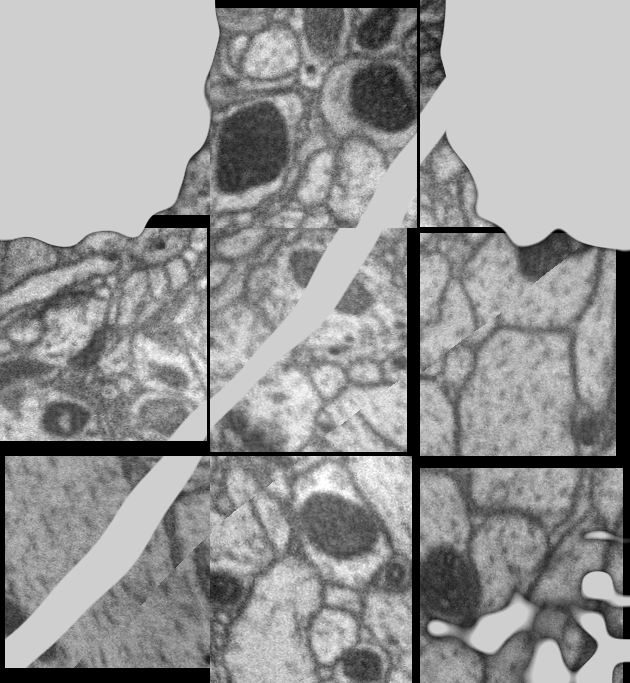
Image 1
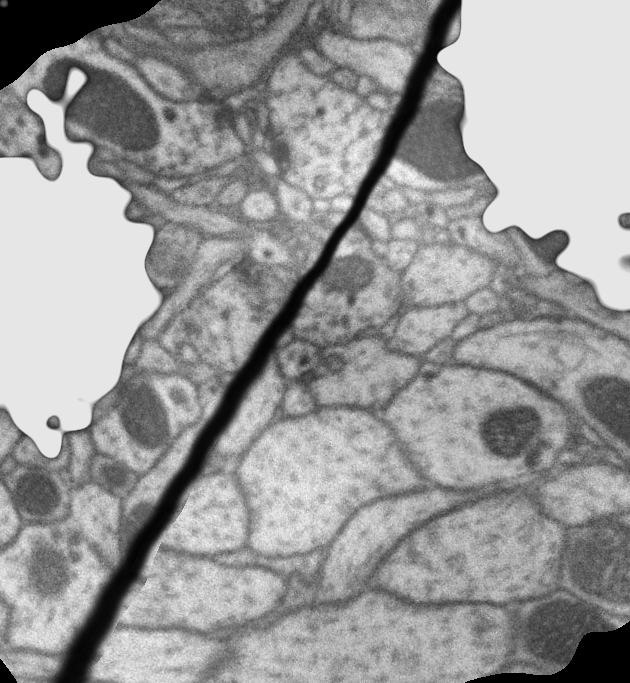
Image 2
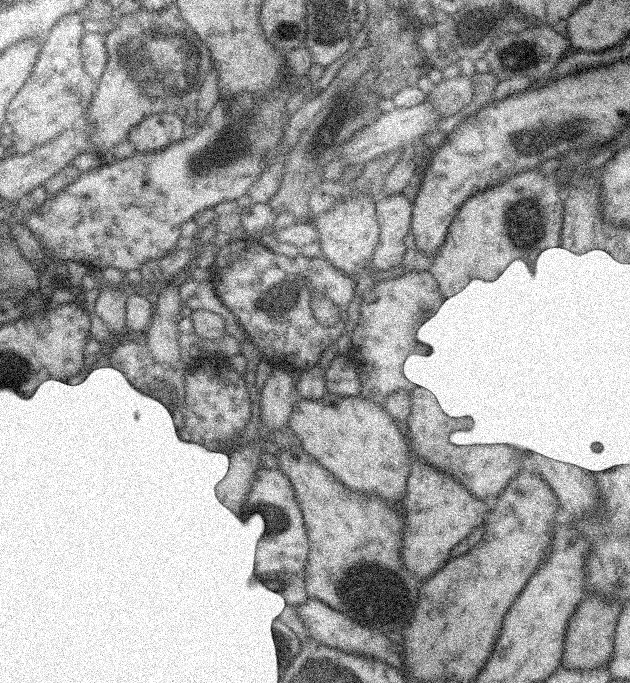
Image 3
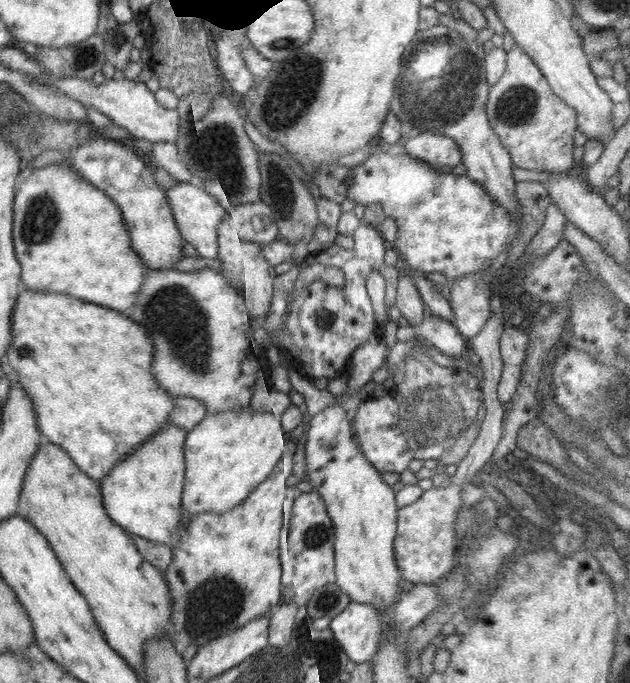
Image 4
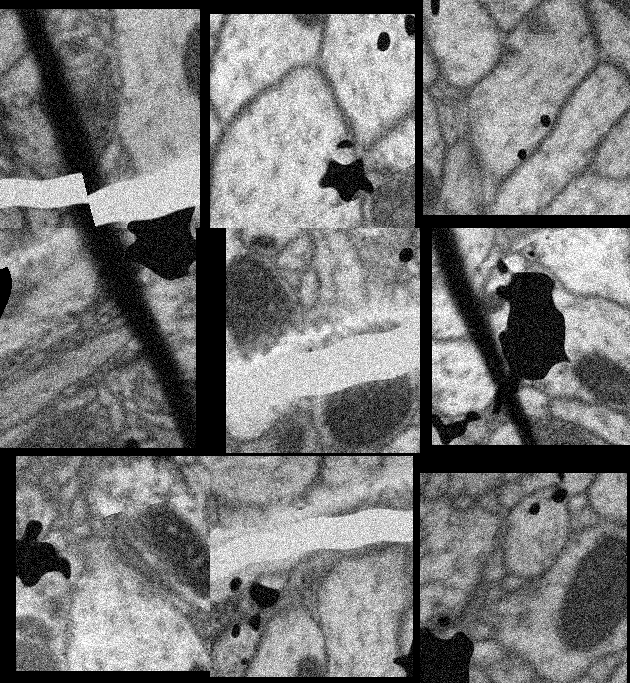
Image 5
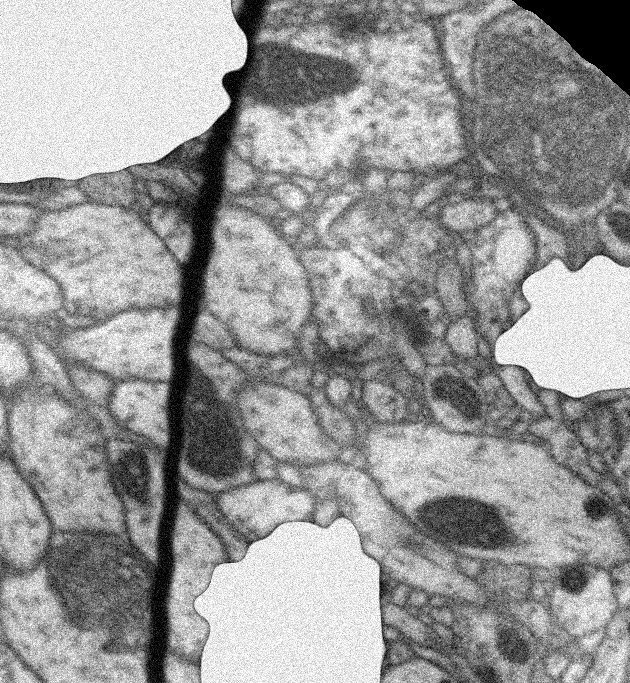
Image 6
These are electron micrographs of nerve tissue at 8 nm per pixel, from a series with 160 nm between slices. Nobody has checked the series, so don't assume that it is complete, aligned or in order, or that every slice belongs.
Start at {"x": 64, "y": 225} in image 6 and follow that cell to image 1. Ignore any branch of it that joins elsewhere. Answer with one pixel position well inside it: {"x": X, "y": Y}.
{"x": 425, "y": 519}

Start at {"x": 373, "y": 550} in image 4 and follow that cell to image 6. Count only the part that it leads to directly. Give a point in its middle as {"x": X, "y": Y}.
{"x": 258, "y": 291}

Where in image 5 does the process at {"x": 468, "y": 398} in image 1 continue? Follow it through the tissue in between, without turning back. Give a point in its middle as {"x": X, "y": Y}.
{"x": 274, "y": 198}

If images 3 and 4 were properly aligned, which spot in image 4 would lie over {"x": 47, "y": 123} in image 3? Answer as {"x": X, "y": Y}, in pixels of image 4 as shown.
{"x": 535, "y": 134}

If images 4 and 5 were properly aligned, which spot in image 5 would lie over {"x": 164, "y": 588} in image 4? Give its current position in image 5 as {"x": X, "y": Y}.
{"x": 448, "y": 141}

